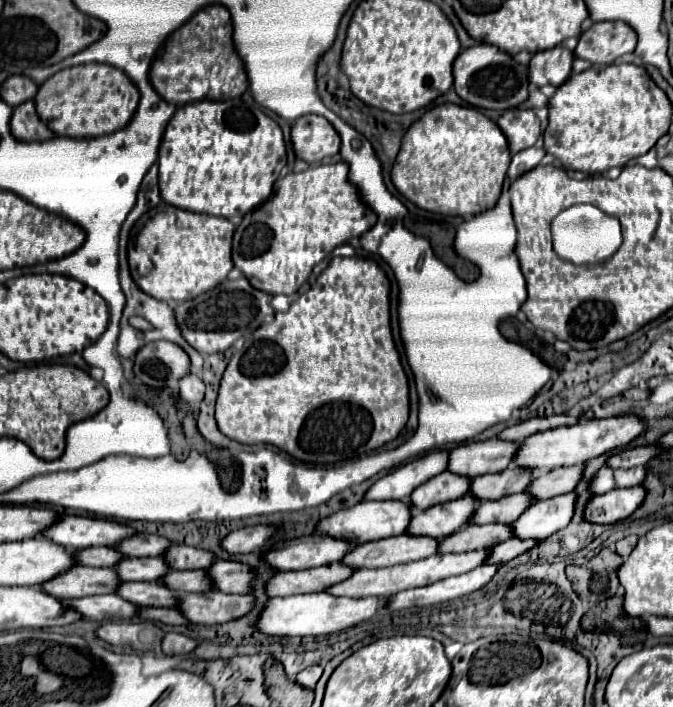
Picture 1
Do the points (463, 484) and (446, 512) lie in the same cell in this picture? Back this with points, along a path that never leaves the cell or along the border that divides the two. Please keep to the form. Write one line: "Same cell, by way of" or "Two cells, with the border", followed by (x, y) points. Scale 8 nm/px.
Two cells, with the border (413, 515), (423, 512), (425, 509), (433, 507), (433, 505), (447, 503), (447, 501), (459, 499), (459, 497), (470, 494)

